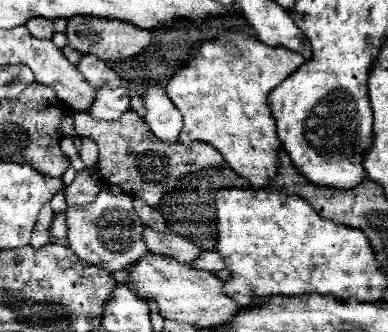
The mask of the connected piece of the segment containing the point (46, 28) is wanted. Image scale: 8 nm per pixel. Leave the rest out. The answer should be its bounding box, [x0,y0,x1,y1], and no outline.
[26,18,56,40]

